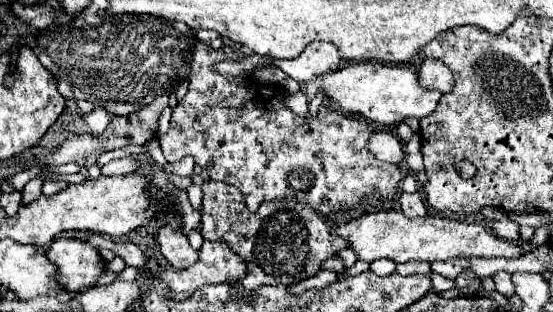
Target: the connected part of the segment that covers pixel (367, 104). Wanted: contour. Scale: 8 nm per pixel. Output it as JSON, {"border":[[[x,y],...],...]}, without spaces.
{"border":[[[349,63],[333,73],[327,73],[319,77],[317,81],[299,83],[301,91],[307,95],[307,101],[313,101],[317,93],[323,95],[323,99],[341,111],[343,115],[361,115],[377,125],[391,125],[399,123],[407,117],[425,117],[431,115],[437,107],[437,101],[441,99],[439,91],[425,91],[419,87],[417,73],[407,67],[397,65],[385,65],[385,63]]]}

